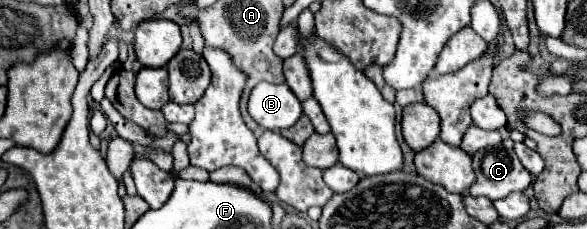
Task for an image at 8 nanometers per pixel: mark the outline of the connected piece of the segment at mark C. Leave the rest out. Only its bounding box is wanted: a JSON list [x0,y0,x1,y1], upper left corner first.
[469,146,531,200]

